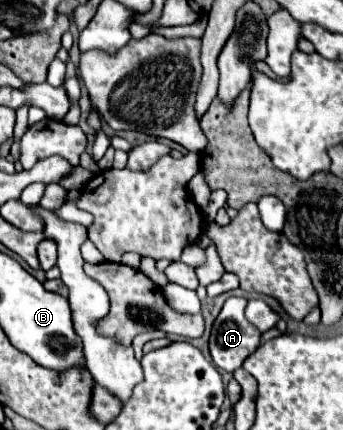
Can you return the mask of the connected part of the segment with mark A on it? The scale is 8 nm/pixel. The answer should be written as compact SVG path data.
M228 298L210 334L210 354L218 368L234 372L260 346L260 332L244 316L248 300Z

